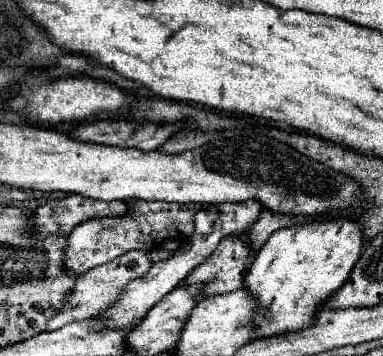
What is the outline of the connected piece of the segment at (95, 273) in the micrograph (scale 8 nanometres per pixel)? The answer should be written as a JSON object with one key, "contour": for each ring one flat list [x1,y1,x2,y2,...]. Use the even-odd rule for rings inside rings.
{"contour":[[134,249,134,251,128,251,128,253,120,255,120,257,116,257,110,263,104,263,104,265,94,267,88,273,80,275,80,279,76,281,76,287,72,289,72,293,70,293,70,297,66,301,68,305,64,305,64,309,52,321,48,321,46,331,60,329,66,323,80,321,80,319,90,319,90,317,96,317,96,315,108,311,122,297,124,285,128,285,134,279,144,277,144,273,148,273,150,267,152,267,152,259,148,257,148,251,136,251]]}

